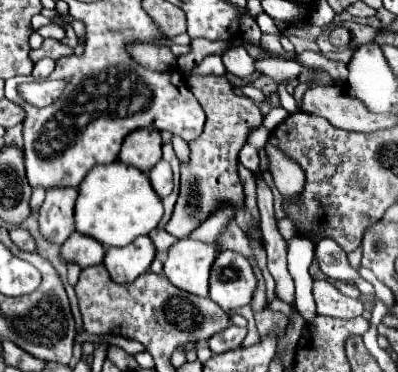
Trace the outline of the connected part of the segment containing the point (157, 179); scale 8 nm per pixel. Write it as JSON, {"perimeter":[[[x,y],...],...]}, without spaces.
{"perimeter":[[[165,160],[157,162],[149,170],[149,180],[151,180],[151,186],[153,186],[153,190],[157,192],[159,198],[165,198],[165,196],[171,194],[171,190],[173,190],[173,174],[171,174],[171,166]]]}

